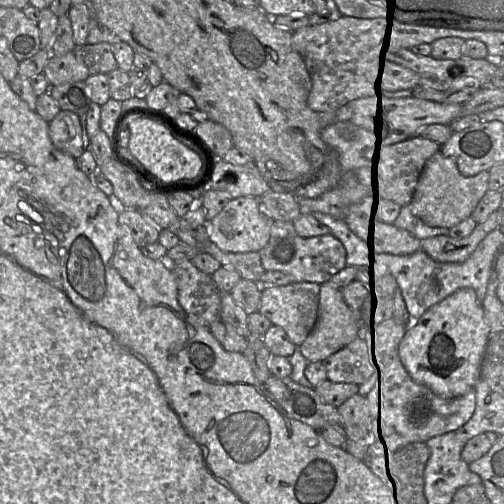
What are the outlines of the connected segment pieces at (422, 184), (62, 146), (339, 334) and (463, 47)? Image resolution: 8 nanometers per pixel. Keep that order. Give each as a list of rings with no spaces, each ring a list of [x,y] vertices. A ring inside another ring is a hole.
[[[439,151],[427,160],[413,194],[410,209],[429,226],[451,228],[468,218],[474,220],[474,210],[489,190],[488,184],[488,171],[465,176],[459,171],[453,157],[442,155]]]
[[[60,110],[48,123],[48,131],[53,145],[75,159],[89,149],[82,116],[75,112]]]
[[[330,281],[324,282],[320,285],[317,322],[304,342],[299,346],[299,350],[309,363],[322,362],[351,343],[356,338],[359,328],[355,314],[344,303],[338,287]]]
[[[447,37],[436,40],[432,46],[430,56],[438,60],[456,60],[462,57],[489,58],[487,46],[478,40]]]

